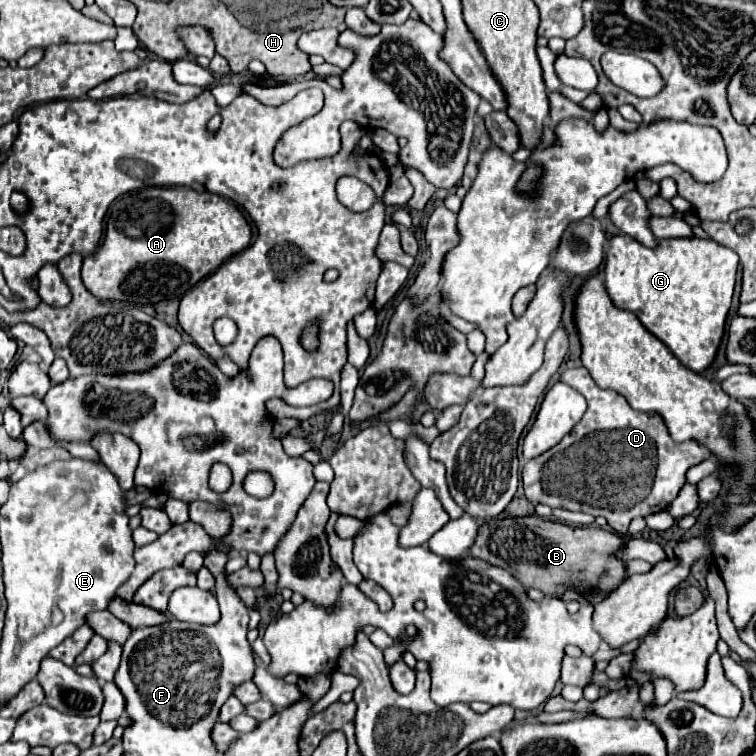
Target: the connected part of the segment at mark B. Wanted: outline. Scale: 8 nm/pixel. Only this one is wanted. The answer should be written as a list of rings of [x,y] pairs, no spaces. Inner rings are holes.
[[[540,516],[492,518],[478,528],[470,556],[508,570],[526,588],[542,590],[546,596],[562,594],[568,588],[614,590],[624,580],[624,564],[614,558],[622,538],[598,526],[568,526]]]

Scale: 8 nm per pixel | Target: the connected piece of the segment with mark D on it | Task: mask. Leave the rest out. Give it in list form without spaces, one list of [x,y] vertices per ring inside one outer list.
[[[584,366],[566,370],[560,380],[584,394],[588,410],[560,444],[524,464],[522,484],[530,502],[604,516],[612,530],[626,534],[632,518],[666,510],[686,484],[686,472],[712,456],[696,440],[692,446],[674,442],[658,414],[636,412],[622,394],[598,388]]]

